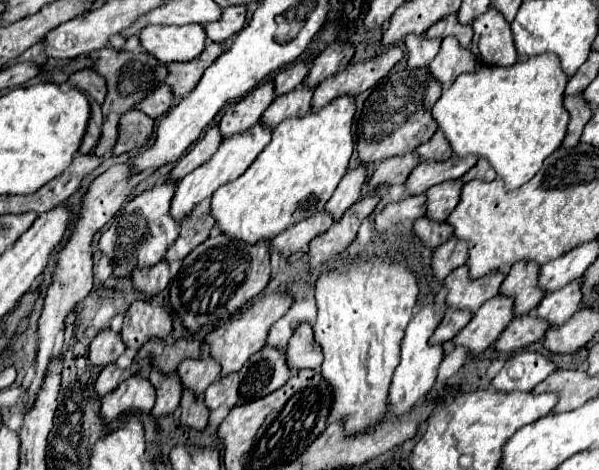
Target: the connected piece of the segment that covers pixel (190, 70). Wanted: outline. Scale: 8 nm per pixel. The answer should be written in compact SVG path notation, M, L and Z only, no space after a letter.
M207 42L205 50L201 52L201 56L197 56L195 60L189 62L173 62L173 64L165 64L165 68L169 70L169 76L165 78L165 84L171 86L173 96L185 98L195 86L197 80L201 80L205 68L217 60L217 56L221 54L221 46L215 42Z

